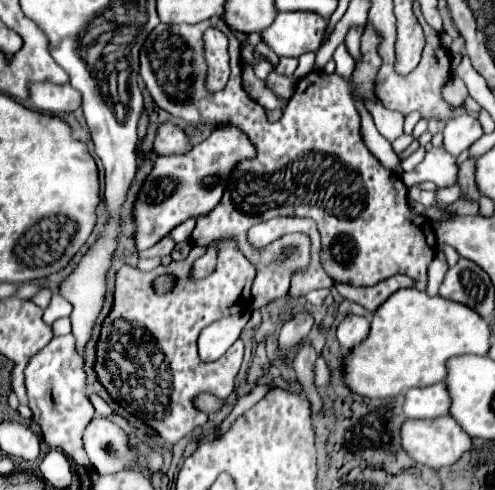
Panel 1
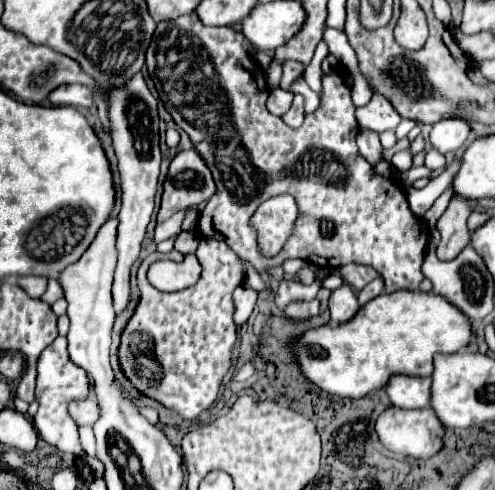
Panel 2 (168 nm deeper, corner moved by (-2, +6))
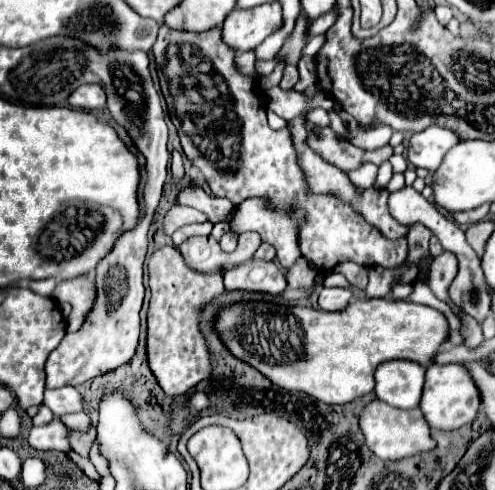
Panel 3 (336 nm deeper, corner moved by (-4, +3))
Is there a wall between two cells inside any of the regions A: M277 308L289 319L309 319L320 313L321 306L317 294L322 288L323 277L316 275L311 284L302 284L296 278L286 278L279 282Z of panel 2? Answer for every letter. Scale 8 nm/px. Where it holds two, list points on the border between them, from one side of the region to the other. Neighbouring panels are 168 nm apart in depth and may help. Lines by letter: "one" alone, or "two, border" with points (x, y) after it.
A: two, border (316, 299), (293, 300), (282, 309)

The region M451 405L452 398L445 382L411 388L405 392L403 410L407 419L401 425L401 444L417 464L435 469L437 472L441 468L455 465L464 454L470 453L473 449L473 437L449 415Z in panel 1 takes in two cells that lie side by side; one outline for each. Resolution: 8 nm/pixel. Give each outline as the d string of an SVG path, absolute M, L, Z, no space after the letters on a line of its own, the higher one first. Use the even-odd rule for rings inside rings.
M445 382L432 386L411 388L405 392L403 406L407 419L433 419L449 416L452 398Z
M450 415L433 419L405 419L401 425L401 444L417 464L439 472L441 468L455 465L464 454L472 451L473 437L470 437Z

